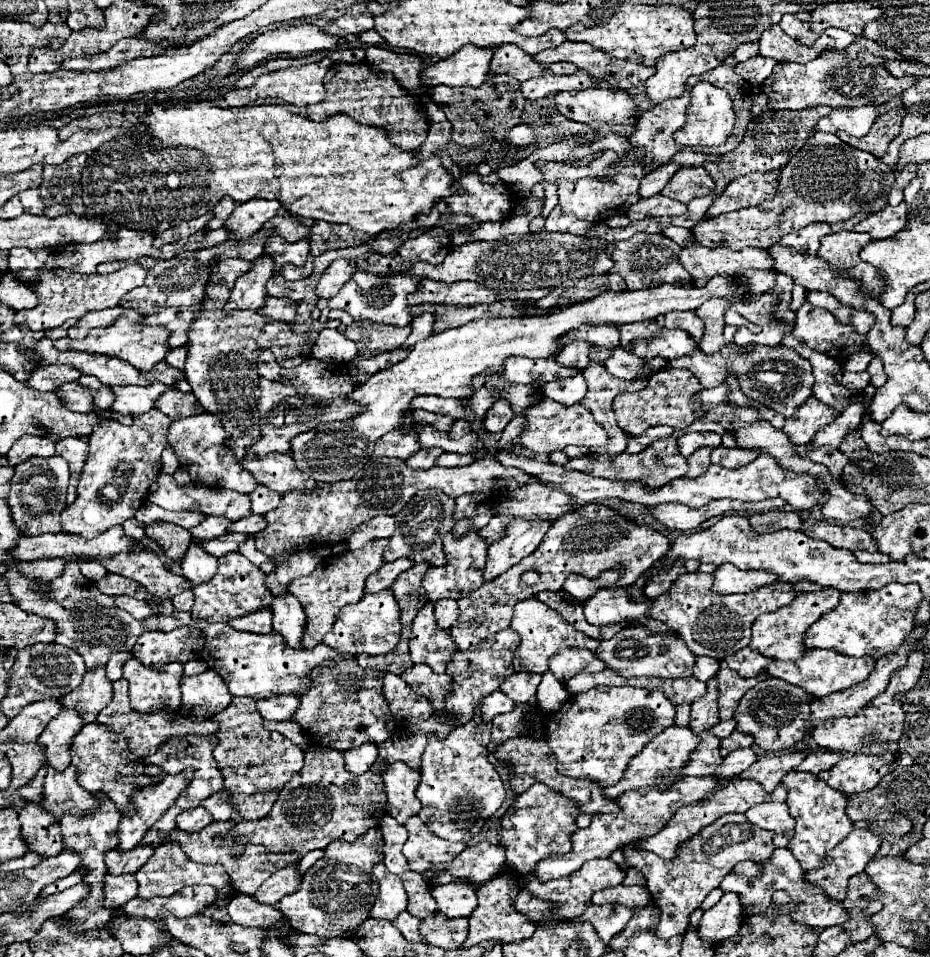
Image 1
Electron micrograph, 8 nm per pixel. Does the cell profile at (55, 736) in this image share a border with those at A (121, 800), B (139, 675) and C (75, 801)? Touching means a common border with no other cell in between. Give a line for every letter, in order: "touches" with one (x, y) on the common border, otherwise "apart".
A: touches (72, 741)
B: apart
C: touches (55, 768)

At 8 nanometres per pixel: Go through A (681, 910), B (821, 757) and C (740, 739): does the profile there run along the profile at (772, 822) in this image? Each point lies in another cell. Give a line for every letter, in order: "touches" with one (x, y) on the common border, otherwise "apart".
A: touches (761, 828)
B: apart
C: apart

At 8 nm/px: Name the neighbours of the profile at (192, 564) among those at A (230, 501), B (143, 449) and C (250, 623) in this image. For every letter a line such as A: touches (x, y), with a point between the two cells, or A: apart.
A: apart
B: apart
C: apart

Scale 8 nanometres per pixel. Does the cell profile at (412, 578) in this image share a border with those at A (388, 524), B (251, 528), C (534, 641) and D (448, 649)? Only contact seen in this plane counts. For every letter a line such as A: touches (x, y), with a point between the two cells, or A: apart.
A: apart
B: apart
C: apart
D: touches (414, 618)

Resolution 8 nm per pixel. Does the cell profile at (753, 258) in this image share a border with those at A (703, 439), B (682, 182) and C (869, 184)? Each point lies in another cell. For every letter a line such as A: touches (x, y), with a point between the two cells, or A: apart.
A: apart
B: apart
C: touches (728, 248)

